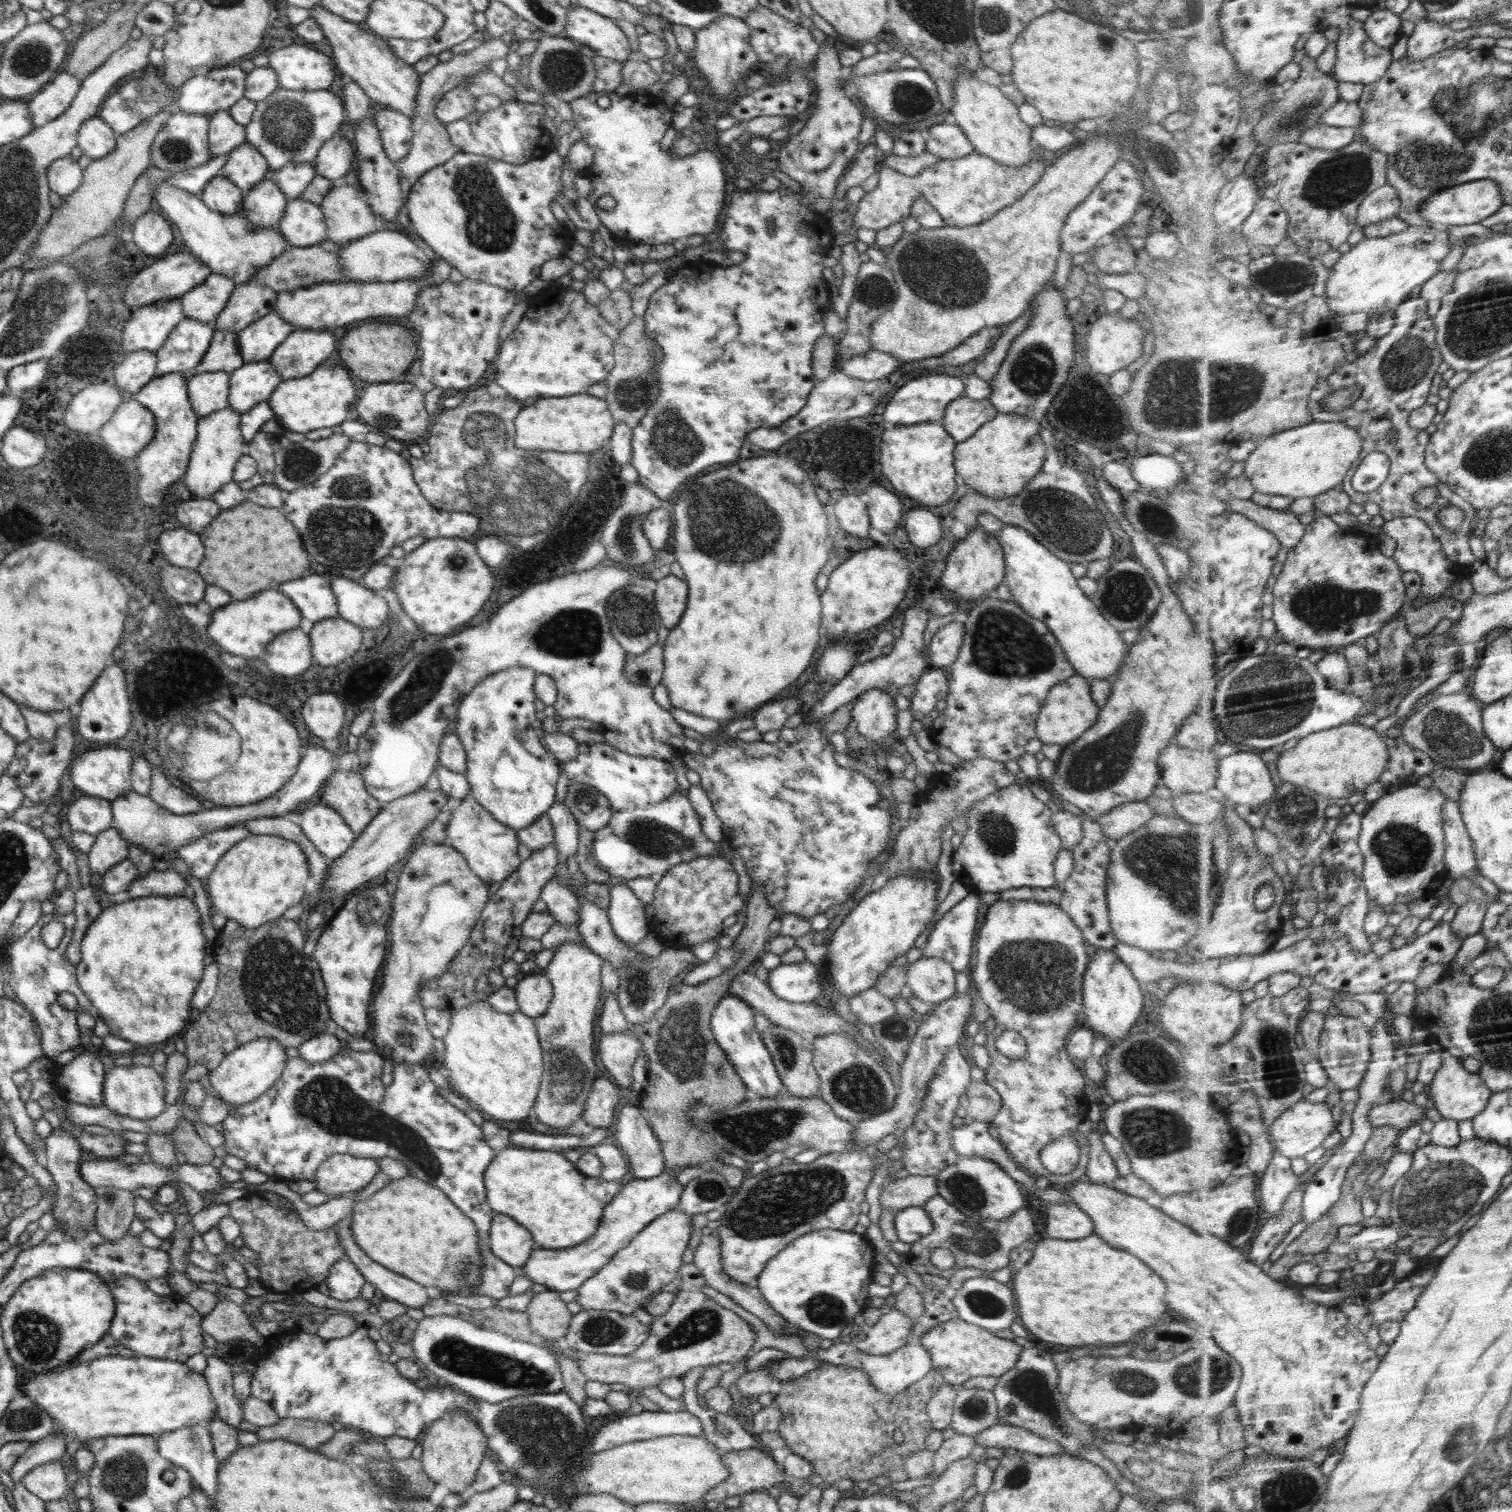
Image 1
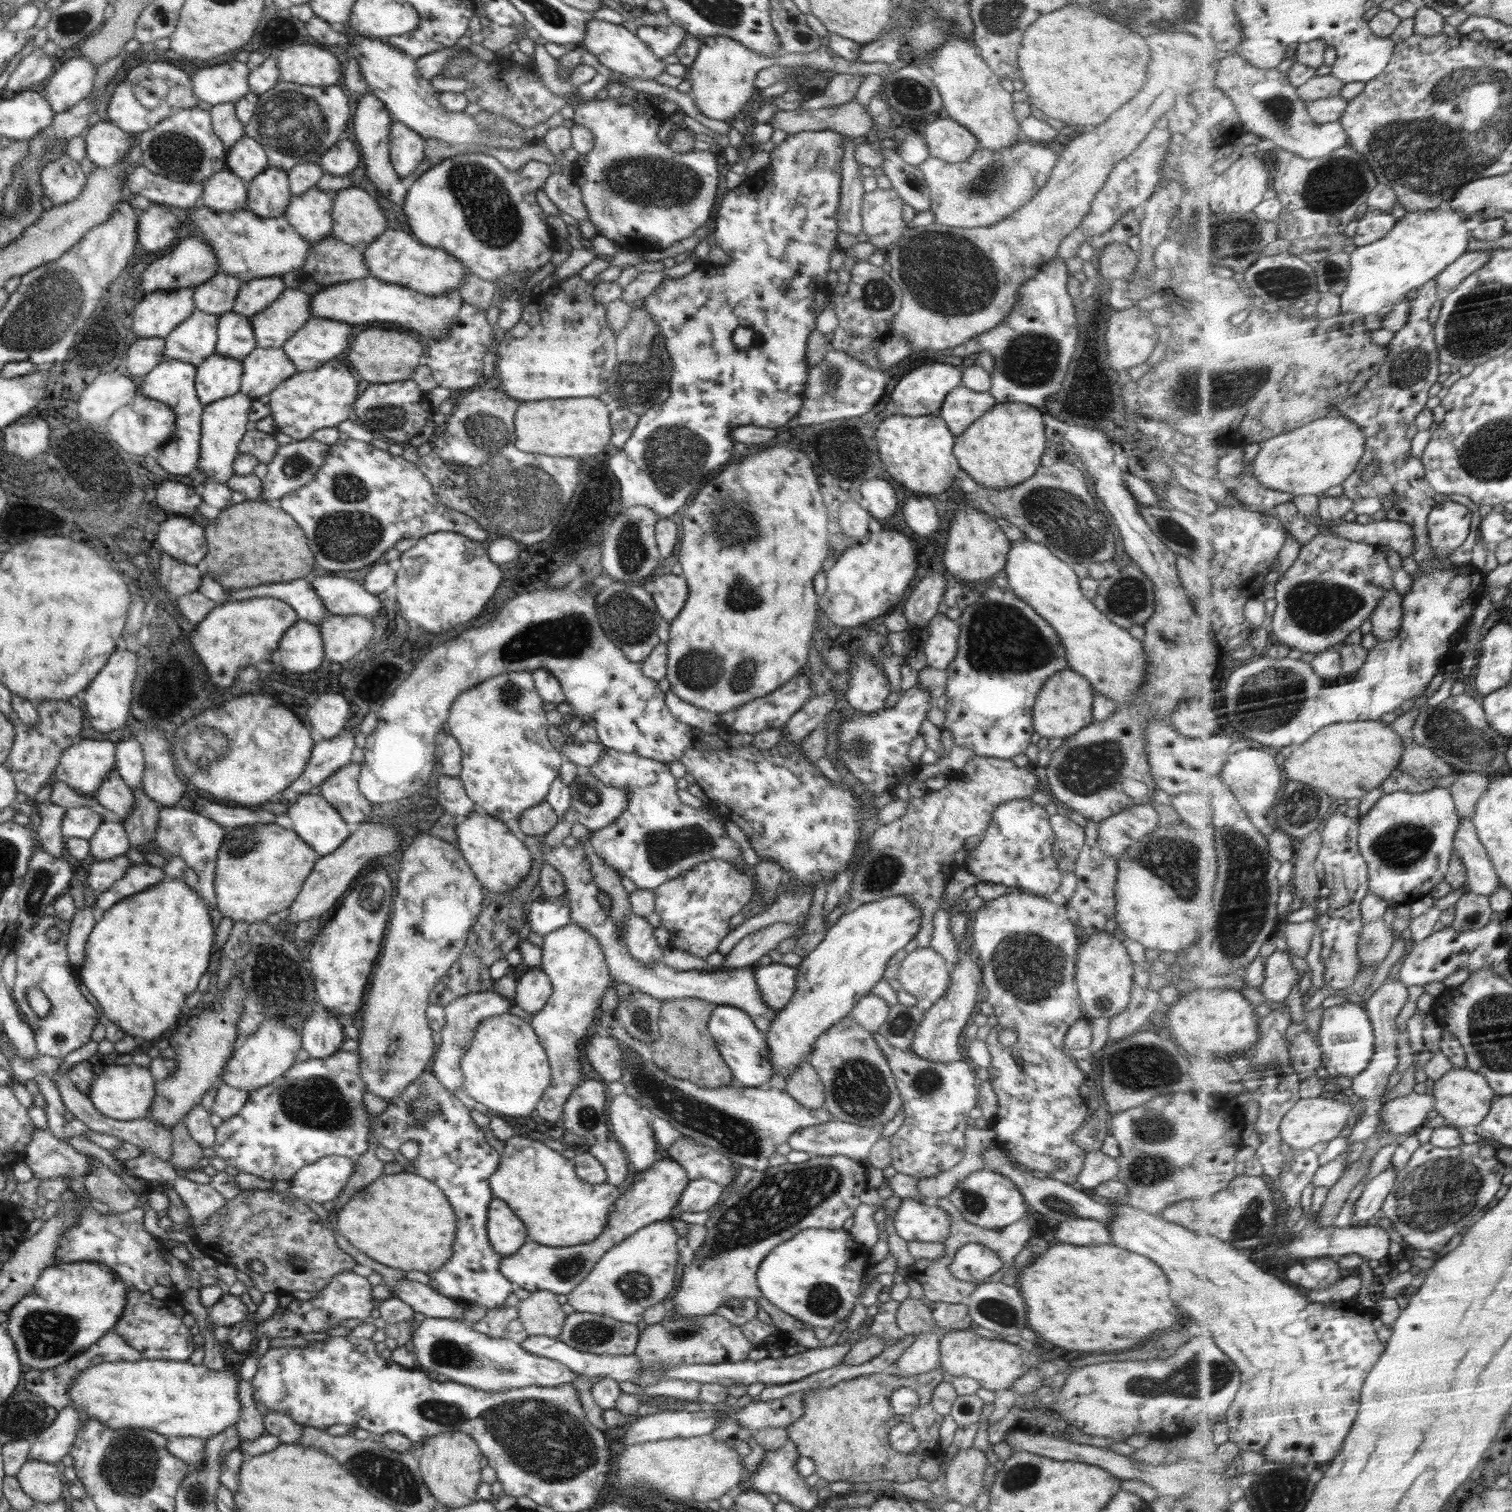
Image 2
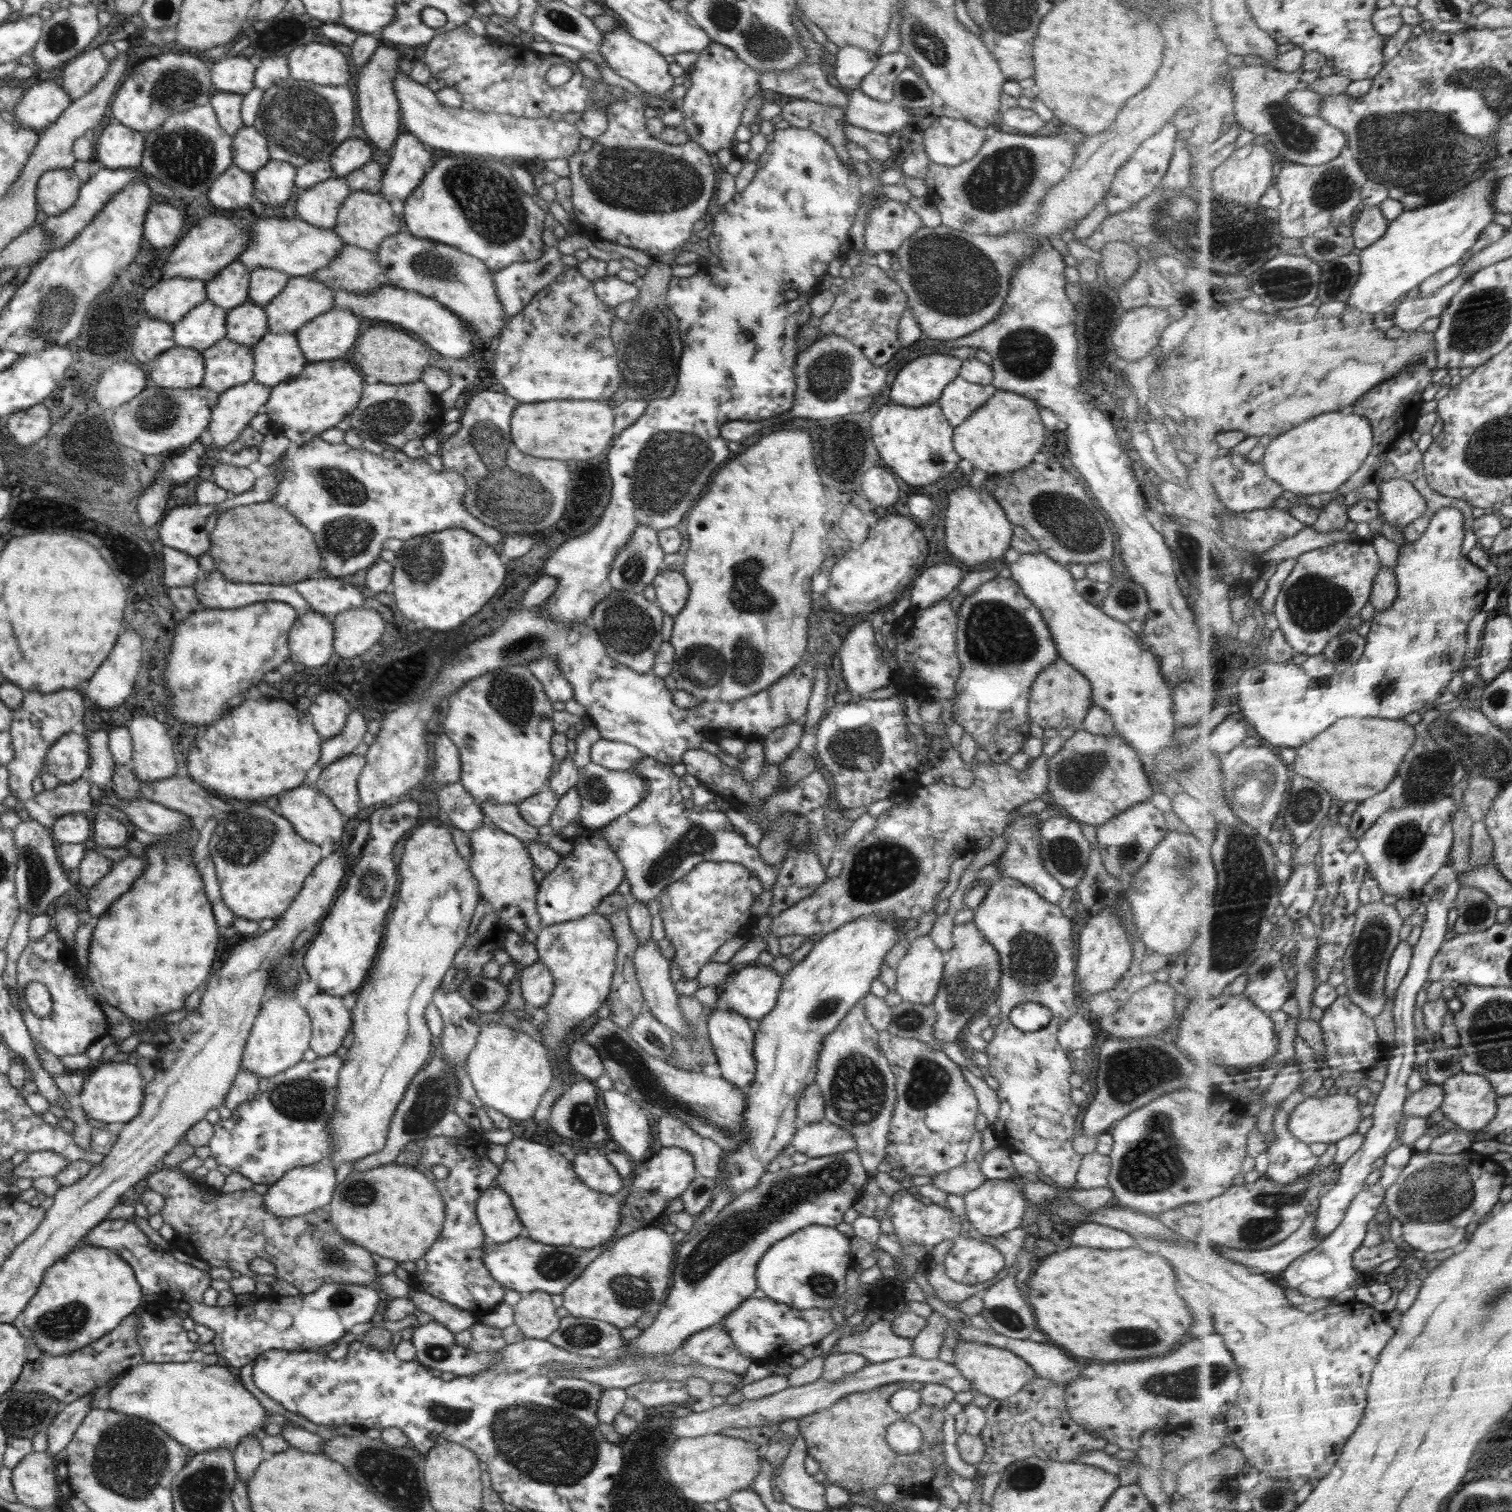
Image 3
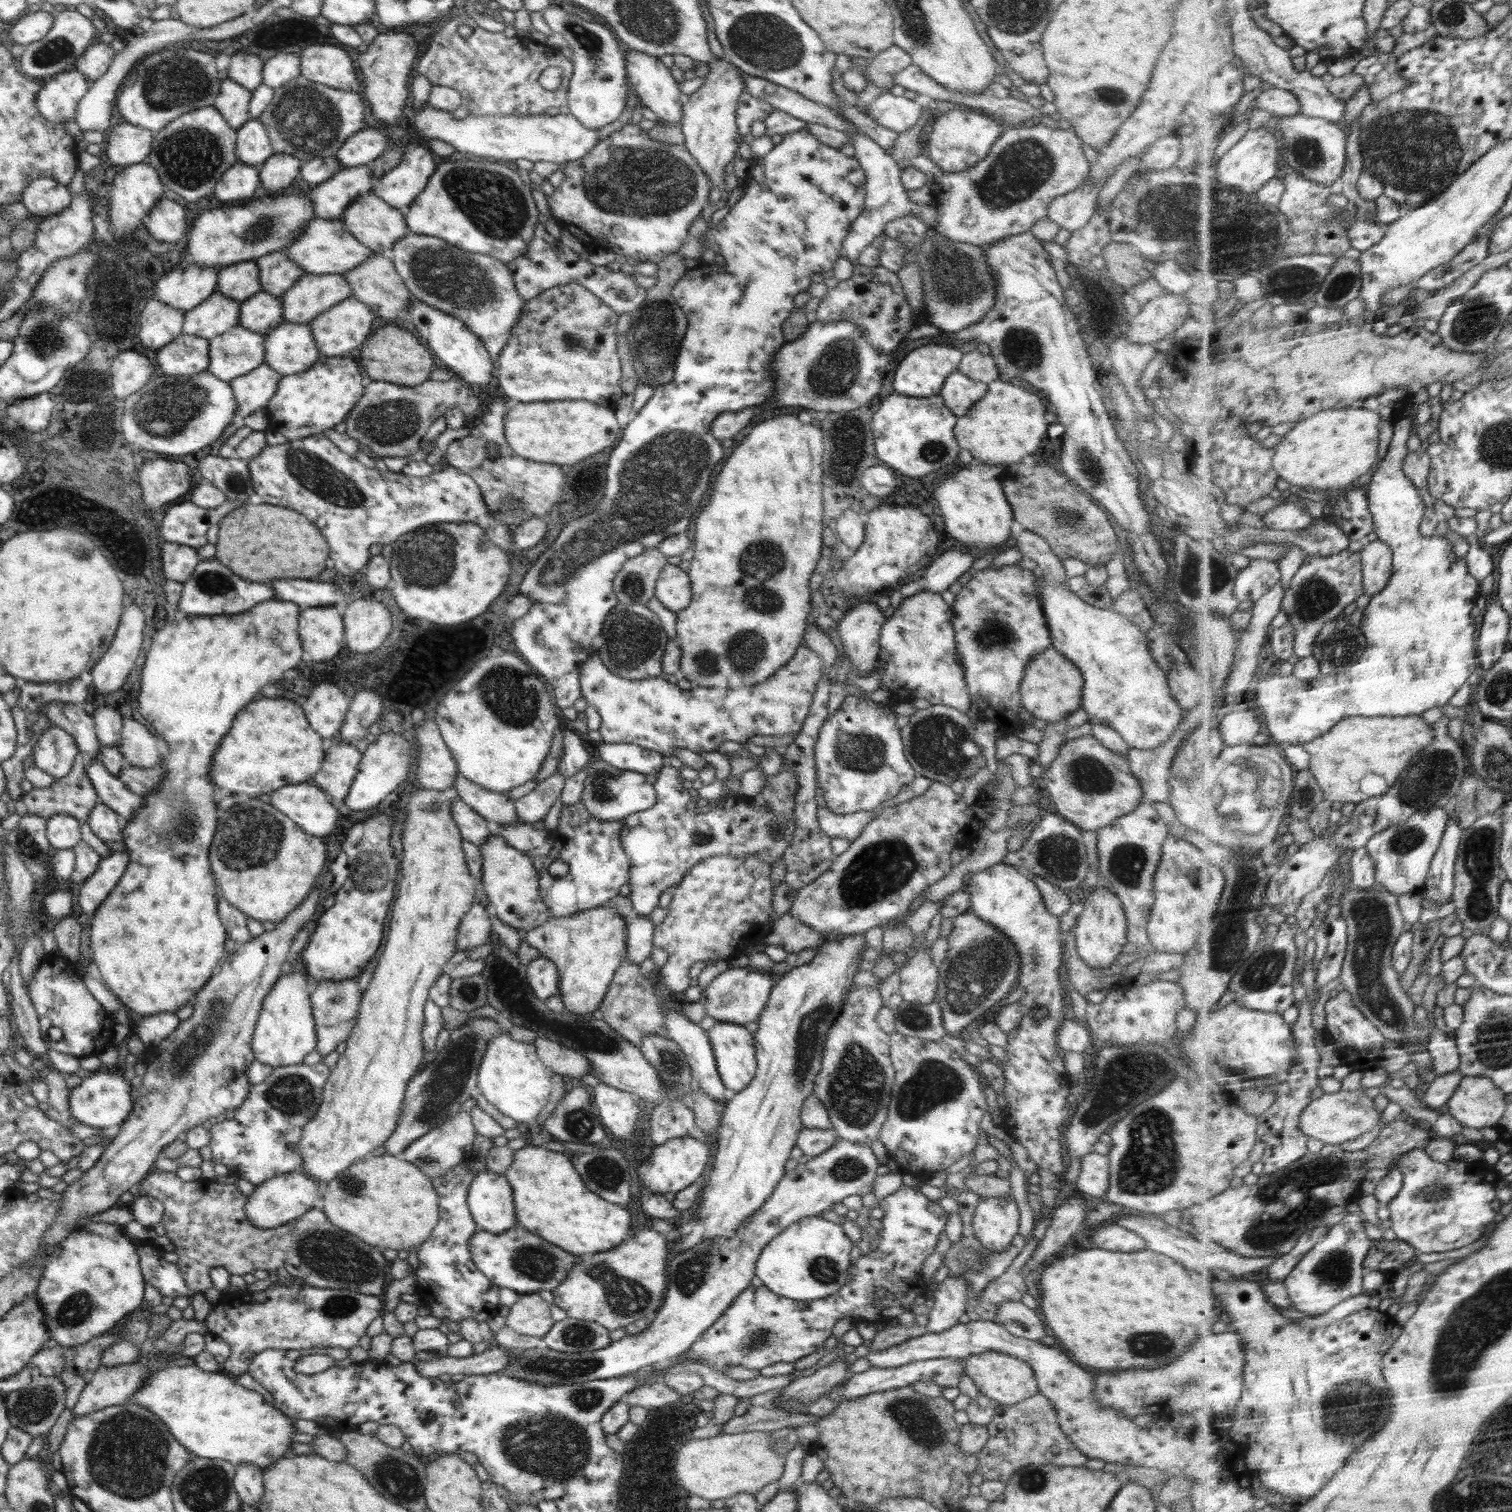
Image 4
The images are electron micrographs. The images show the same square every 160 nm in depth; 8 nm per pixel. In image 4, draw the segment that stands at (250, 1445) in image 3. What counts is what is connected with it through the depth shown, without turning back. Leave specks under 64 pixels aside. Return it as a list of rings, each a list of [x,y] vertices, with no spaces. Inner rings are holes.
[[[241,1462],[236,1467],[232,1486],[238,1493],[240,1502],[248,1506],[258,1506],[265,1491],[263,1487],[263,1470],[249,1462]]]

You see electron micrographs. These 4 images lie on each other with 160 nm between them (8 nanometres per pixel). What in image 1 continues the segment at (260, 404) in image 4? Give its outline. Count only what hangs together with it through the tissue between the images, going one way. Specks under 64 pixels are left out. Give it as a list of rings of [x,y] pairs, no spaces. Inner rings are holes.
[[[232,408],[216,410],[206,418],[199,418],[197,437],[184,473],[184,484],[191,491],[190,499],[210,498],[225,484],[233,481],[233,472],[238,459],[245,454],[246,444],[240,430],[240,414]]]

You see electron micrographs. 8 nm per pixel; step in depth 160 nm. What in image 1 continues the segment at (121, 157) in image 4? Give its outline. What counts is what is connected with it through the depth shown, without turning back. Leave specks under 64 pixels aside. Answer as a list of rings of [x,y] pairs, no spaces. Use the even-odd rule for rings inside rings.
[[[94,116],[82,124],[77,145],[88,158],[98,160],[113,152],[117,134],[100,117]]]

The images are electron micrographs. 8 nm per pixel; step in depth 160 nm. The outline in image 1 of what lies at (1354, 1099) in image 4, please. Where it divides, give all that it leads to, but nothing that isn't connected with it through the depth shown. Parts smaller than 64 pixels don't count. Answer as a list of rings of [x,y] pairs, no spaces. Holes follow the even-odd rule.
[[[1302,1101],[1290,1110],[1287,1110],[1274,1123],[1270,1133],[1273,1142],[1283,1155],[1292,1158],[1305,1157],[1308,1153],[1313,1153],[1317,1148],[1322,1147],[1324,1140],[1334,1132],[1338,1126],[1338,1121],[1334,1118],[1332,1107],[1326,1102]]]

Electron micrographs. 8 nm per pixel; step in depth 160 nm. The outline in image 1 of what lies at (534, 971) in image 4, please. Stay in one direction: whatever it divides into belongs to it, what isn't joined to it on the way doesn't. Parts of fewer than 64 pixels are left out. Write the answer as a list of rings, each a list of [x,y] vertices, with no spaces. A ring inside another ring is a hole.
[[[546,974],[527,975],[514,989],[519,1011],[533,1019],[546,1012],[553,997],[553,986]]]

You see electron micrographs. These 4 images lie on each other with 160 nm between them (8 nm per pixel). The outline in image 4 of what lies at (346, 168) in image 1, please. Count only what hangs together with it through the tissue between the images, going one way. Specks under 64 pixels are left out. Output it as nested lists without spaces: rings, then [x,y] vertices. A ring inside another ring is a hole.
[[[363,127],[349,136],[336,151],[335,157],[344,167],[370,166],[388,150],[388,136],[375,127]]]

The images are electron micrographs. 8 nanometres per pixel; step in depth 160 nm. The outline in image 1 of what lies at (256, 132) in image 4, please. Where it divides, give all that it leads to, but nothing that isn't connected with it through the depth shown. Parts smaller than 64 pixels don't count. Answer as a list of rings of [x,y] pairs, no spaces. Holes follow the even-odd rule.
[[[242,143],[226,157],[221,175],[230,179],[243,192],[269,176],[267,160],[251,144]]]

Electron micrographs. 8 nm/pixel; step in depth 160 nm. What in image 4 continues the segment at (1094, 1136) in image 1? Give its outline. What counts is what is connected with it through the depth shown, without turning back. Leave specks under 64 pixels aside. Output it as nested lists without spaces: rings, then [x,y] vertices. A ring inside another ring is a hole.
[[[1093,1150],[1085,1154],[1081,1160],[1079,1172],[1074,1188],[1089,1198],[1104,1196],[1109,1189],[1109,1158]]]

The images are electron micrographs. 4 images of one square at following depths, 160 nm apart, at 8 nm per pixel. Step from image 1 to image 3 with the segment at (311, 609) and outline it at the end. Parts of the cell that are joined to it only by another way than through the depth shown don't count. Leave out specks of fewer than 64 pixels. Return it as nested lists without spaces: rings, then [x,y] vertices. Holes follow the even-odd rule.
[[[220,572],[204,574],[192,586],[197,594],[199,603],[204,608],[244,608],[255,602],[276,600],[293,606],[299,613],[307,611],[309,604],[292,586],[272,586],[272,584],[236,584],[228,582]]]

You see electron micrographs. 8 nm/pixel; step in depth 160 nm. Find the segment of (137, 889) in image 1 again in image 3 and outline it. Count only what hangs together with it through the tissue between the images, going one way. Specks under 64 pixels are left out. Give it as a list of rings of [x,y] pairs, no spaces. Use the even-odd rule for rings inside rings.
[[[131,854],[114,862],[110,870],[95,882],[88,894],[88,914],[102,916],[110,904],[132,888],[132,883],[143,873],[145,861]]]

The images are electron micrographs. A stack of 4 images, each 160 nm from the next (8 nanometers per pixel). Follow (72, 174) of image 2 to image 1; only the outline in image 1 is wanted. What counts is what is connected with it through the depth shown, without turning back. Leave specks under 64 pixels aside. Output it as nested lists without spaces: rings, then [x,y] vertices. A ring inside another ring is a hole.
[[[70,155],[52,162],[47,172],[48,186],[61,197],[68,197],[83,181],[84,169]]]

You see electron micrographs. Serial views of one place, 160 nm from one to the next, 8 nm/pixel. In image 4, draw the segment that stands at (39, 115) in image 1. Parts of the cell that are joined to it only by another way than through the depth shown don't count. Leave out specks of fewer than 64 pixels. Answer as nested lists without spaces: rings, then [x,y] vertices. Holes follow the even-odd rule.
[[[96,40],[74,61],[73,70],[86,76],[88,84],[103,76],[113,61],[115,52],[112,45]]]

